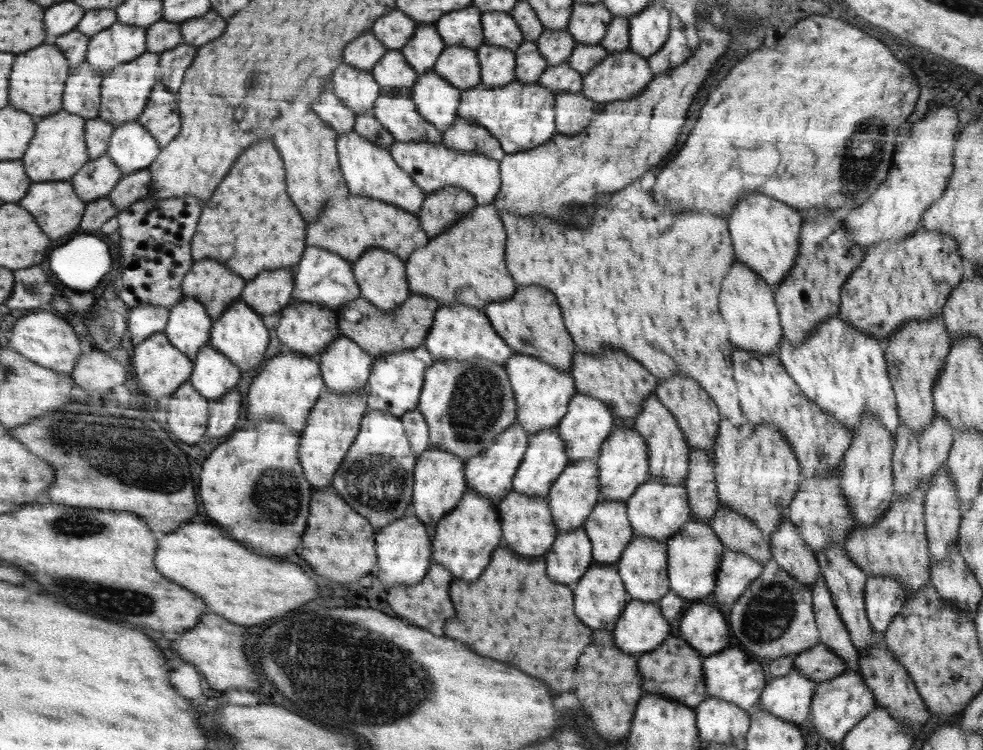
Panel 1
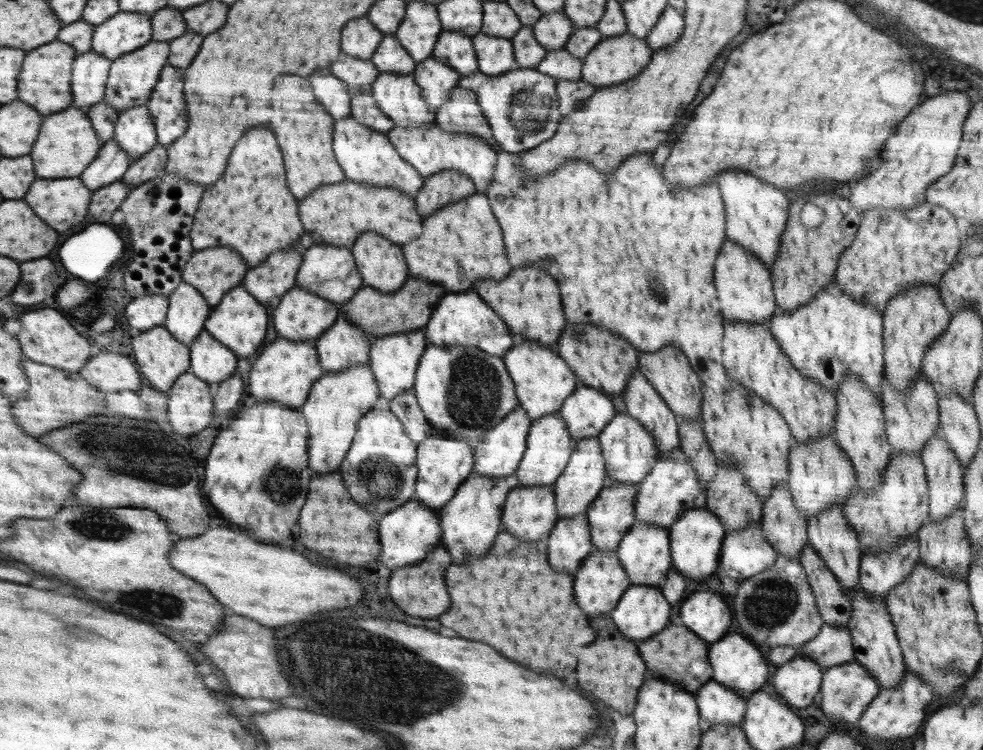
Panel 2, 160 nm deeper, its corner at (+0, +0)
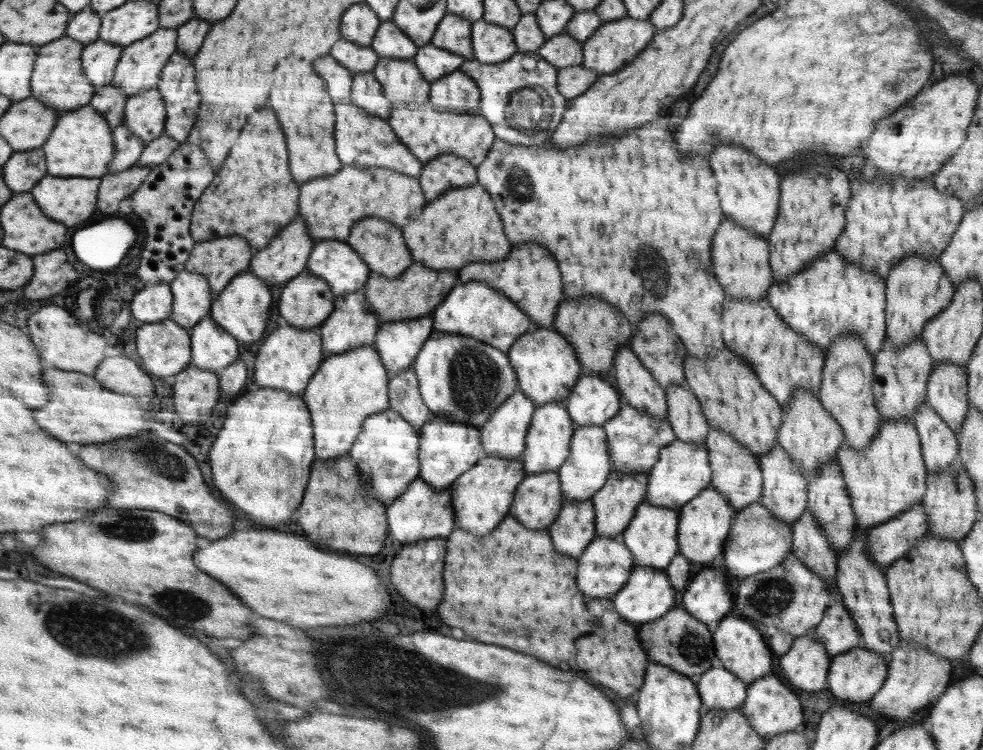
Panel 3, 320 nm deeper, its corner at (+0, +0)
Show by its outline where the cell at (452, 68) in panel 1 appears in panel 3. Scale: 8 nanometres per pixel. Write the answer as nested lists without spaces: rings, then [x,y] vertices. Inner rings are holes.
[[[447,14],[444,16],[444,24],[440,24],[440,32],[436,32],[436,40],[430,42],[436,48],[443,48],[463,56],[465,61],[474,60],[472,29],[472,22],[467,18]]]

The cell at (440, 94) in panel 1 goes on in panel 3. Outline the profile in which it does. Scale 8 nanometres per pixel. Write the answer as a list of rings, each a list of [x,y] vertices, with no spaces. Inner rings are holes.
[[[429,42],[426,46],[418,47],[413,62],[428,82],[438,82],[440,78],[446,78],[459,70],[465,60],[463,56],[443,48],[436,48]]]

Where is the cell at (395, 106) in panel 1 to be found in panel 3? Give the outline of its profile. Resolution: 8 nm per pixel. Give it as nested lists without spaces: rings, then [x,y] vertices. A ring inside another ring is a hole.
[[[380,57],[373,74],[394,106],[430,101],[430,82],[419,72],[413,60],[388,60]]]

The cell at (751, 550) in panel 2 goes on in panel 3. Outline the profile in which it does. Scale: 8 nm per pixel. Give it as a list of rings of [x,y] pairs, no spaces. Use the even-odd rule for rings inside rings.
[[[760,500],[748,503],[740,509],[735,517],[725,548],[723,550],[725,572],[736,576],[740,581],[747,576],[765,572],[779,566],[779,564],[791,554],[793,529],[780,519],[777,519]]]

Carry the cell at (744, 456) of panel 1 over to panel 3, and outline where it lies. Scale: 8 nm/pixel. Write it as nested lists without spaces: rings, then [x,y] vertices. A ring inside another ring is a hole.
[[[729,348],[716,351],[715,355],[695,357],[686,355],[683,362],[688,388],[702,405],[709,425],[732,435],[758,460],[775,447],[777,432],[784,415],[784,408],[763,387],[758,375],[743,356]]]

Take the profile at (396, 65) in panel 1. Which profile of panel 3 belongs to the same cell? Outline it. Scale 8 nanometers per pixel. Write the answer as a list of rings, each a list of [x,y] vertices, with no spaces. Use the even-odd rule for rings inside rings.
[[[393,20],[381,21],[371,42],[371,47],[380,57],[388,60],[413,60],[418,52],[418,45],[402,32]]]

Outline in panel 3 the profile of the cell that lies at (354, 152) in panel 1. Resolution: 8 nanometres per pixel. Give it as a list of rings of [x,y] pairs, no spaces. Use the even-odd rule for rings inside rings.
[[[350,99],[338,101],[336,109],[336,152],[339,159],[349,167],[389,168],[402,174],[419,178],[423,163],[401,141],[386,119],[374,116],[363,108],[358,108]]]

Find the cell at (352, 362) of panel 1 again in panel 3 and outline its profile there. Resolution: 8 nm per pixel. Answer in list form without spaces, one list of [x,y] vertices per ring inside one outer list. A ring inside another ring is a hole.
[[[364,290],[348,295],[338,296],[336,307],[330,318],[319,327],[322,333],[323,352],[326,356],[342,355],[343,352],[355,350],[356,347],[370,346],[378,330],[378,316],[367,303]]]

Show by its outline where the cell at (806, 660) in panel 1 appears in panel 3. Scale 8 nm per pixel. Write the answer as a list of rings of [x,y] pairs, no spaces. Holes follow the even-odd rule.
[[[841,600],[829,606],[813,630],[830,658],[847,653],[862,642],[860,631]]]

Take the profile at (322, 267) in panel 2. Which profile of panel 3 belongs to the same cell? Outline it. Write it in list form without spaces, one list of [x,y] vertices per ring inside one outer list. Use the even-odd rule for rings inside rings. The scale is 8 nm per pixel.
[[[338,239],[317,242],[307,267],[308,273],[327,281],[336,296],[362,290],[372,271],[351,245]]]

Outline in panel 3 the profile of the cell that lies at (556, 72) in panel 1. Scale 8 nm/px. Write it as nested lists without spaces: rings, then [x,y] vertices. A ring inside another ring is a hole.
[[[562,32],[559,35],[545,39],[536,54],[546,60],[548,64],[555,65],[555,68],[568,68],[583,64],[583,43],[574,40],[568,33]]]

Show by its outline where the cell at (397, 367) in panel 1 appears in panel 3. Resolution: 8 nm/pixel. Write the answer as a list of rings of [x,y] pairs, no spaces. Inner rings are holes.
[[[432,314],[420,319],[383,323],[376,336],[376,350],[389,376],[398,375],[414,366],[416,355],[434,330]]]

